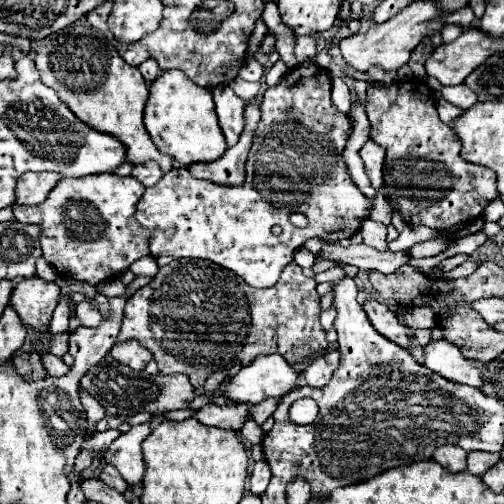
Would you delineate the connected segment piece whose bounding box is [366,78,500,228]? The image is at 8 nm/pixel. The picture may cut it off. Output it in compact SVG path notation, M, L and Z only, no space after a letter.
M406 80L406 92L398 84L372 84L366 94L370 138L386 148L384 190L398 202L406 224L430 228L464 226L482 216L492 200L500 198L496 174L490 168L462 160L460 138L438 118L434 92L424 80Z

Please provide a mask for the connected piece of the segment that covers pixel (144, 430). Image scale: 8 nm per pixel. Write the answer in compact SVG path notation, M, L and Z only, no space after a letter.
M150 424L130 426L104 452L106 462L112 464L130 486L140 484L140 480L144 476L144 460L142 460L140 446L150 436L150 432L152 432Z

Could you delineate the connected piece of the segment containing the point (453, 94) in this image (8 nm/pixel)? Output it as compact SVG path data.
M466 84L442 86L442 88L440 88L440 94L442 94L448 102L452 102L454 106L458 106L458 108L462 108L462 110L472 108L472 106L478 102L478 96L476 96L470 88L466 88Z

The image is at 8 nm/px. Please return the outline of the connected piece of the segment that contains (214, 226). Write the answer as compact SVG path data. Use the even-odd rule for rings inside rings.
M306 62L290 70L278 86L266 90L260 106L262 118L254 130L254 140L246 162L246 180L242 186L218 186L206 180L196 180L186 168L172 168L172 172L166 172L156 186L146 188L136 210L136 220L152 230L150 254L154 258L204 258L236 272L252 288L270 288L278 282L284 266L294 260L294 252L300 250L308 238L320 238L324 242L352 238L360 230L360 224L370 216L374 200L366 198L358 190L344 164L342 152L352 132L352 124L346 114L334 108L330 88L330 76L324 72L322 82L320 68L316 64L312 64L310 76L310 62ZM286 78L300 80L296 84L288 84ZM318 172L330 172L330 176L318 178ZM294 212L300 212L308 218L306 228L292 226L288 216ZM272 226L282 228L280 236L272 234Z

